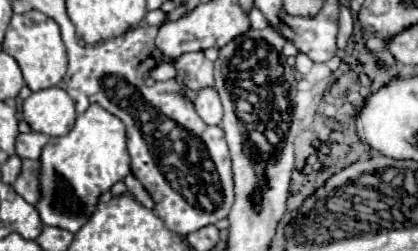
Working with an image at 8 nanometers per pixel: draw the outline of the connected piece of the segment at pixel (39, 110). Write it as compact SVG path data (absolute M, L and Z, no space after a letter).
M58 86L32 92L22 104L22 116L34 132L42 132L46 136L68 134L76 120L72 98Z

